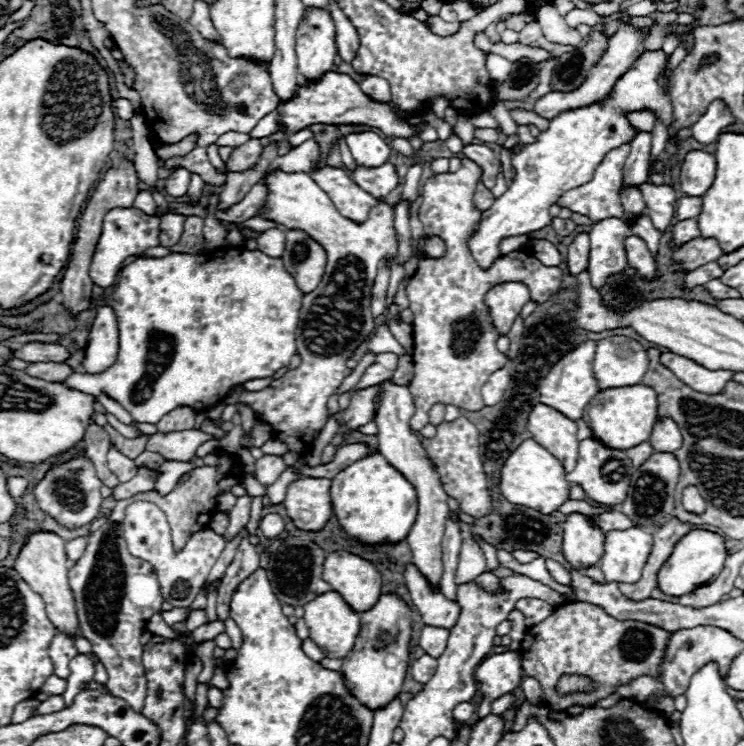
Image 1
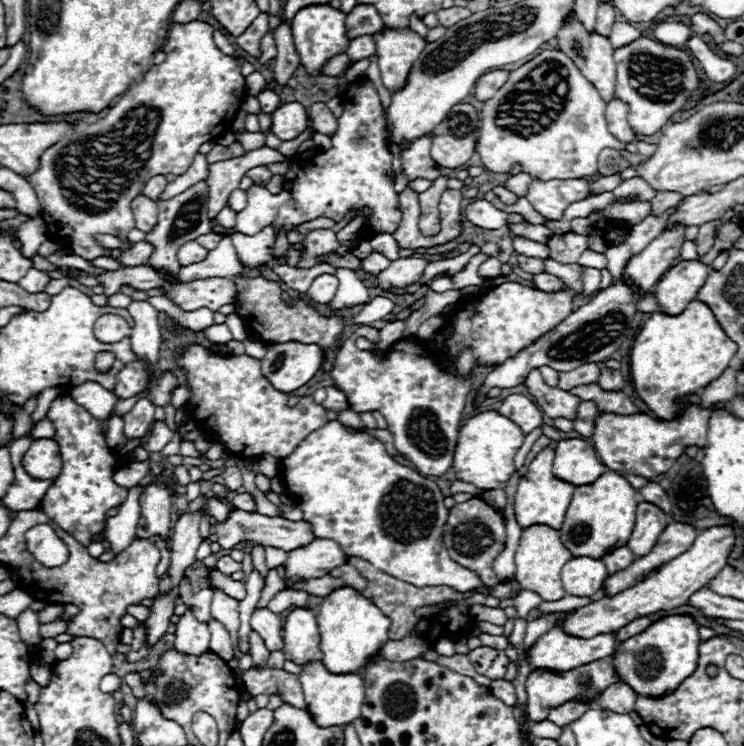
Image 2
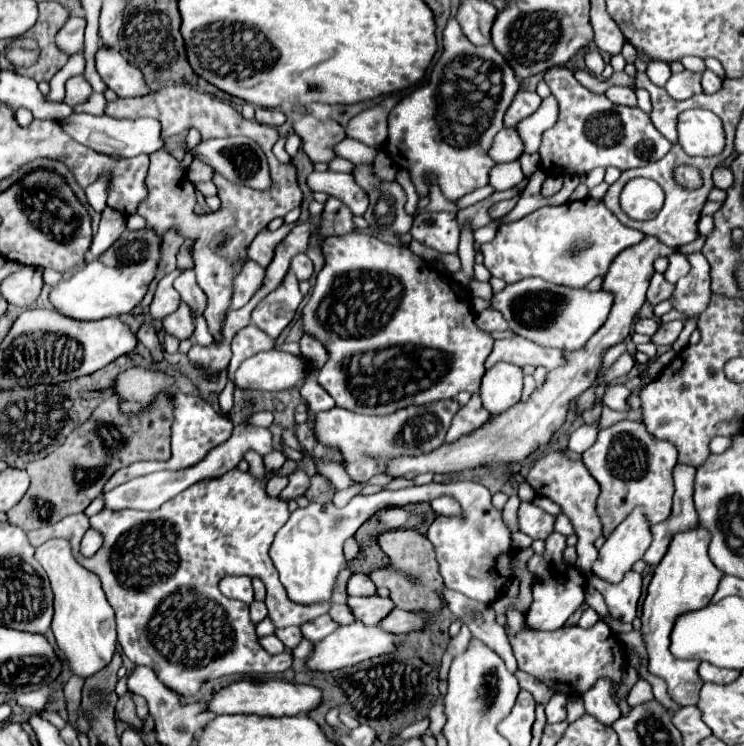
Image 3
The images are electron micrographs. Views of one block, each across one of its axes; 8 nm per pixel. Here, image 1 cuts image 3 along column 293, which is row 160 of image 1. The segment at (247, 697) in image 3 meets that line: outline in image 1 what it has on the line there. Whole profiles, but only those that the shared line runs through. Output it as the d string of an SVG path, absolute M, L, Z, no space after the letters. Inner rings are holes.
M690 150L680 164L680 186L686 196L702 196L714 182L716 160L704 150Z

